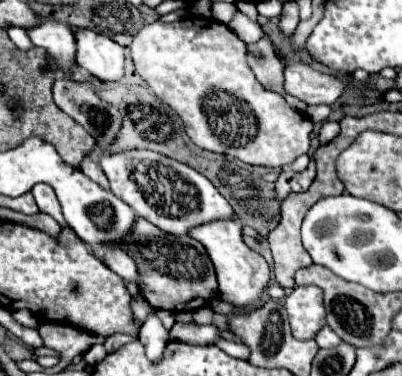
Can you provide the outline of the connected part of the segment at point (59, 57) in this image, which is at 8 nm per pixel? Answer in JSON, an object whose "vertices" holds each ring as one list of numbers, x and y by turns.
{"vertices":[[40,16,40,22,26,28,26,32,34,46,42,46,50,52,50,56,56,60,56,66,60,70,64,72,70,70,76,54,76,42,70,26,50,16]]}

